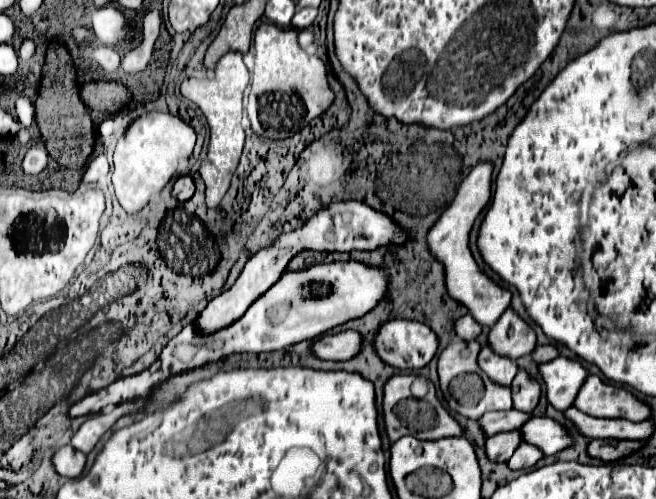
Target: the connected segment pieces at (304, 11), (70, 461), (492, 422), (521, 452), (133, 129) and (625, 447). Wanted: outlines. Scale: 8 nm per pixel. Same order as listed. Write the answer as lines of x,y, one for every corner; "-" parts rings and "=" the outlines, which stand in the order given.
301,8
301,10
295,12
295,16
291,20
291,26
295,30
303,30
303,28
307,28
307,26
313,24
315,16
317,16
317,10
315,8
=
71,446
61,448
53,456
55,470
65,478
79,478
83,474
83,470
85,470
85,462
87,462
87,456
81,450
75,450
=
507,410
507,412
487,412
477,422
479,422
479,428
485,436
493,436
499,432
517,430
529,418
531,418
531,414
525,414
519,410
=
523,442
523,444
519,444
519,448
513,452
513,456
509,458
507,466
509,466
511,470
525,470
525,468
531,468
539,458
543,458
543,454
541,454
535,446
=
149,112
139,116
117,142
113,152
113,188
119,204
129,214
137,214
141,208
145,208
149,198
161,192
163,186
173,178
179,162
193,154
193,148
195,130
181,118
163,112
=
591,440
591,444
587,446
587,454
603,462
613,462
637,450
639,444
639,440

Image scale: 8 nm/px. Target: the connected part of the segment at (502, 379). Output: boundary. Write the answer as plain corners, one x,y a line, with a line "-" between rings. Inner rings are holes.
483,346
479,352
479,368
489,376
489,380
495,380
495,384
503,386
509,386
517,374
517,364
513,360
493,354
489,346

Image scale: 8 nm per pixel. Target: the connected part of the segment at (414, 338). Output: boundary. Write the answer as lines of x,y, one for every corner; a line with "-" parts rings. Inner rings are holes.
389,320
375,332
377,356
399,370
419,370
437,352
437,336
427,324
415,320

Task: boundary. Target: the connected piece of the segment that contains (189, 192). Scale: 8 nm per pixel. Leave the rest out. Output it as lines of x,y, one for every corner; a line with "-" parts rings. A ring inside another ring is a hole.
181,176
173,184
172,196
181,202
189,200
193,196
193,192
195,192
195,184
193,184
191,176

